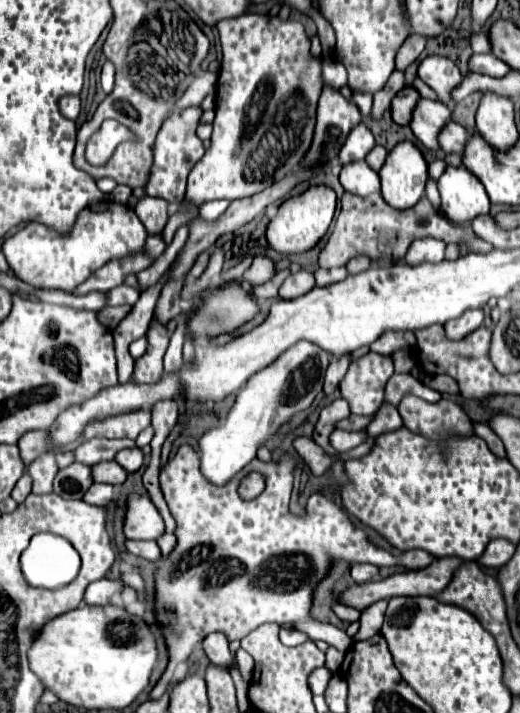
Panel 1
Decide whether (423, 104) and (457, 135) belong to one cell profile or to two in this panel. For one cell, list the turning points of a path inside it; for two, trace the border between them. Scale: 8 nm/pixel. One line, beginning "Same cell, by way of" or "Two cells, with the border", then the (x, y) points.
Two cells, with the border (440, 152), (441, 147), (440, 142), (438, 141), (440, 131), (443, 128), (445, 128), (445, 126), (451, 120)

